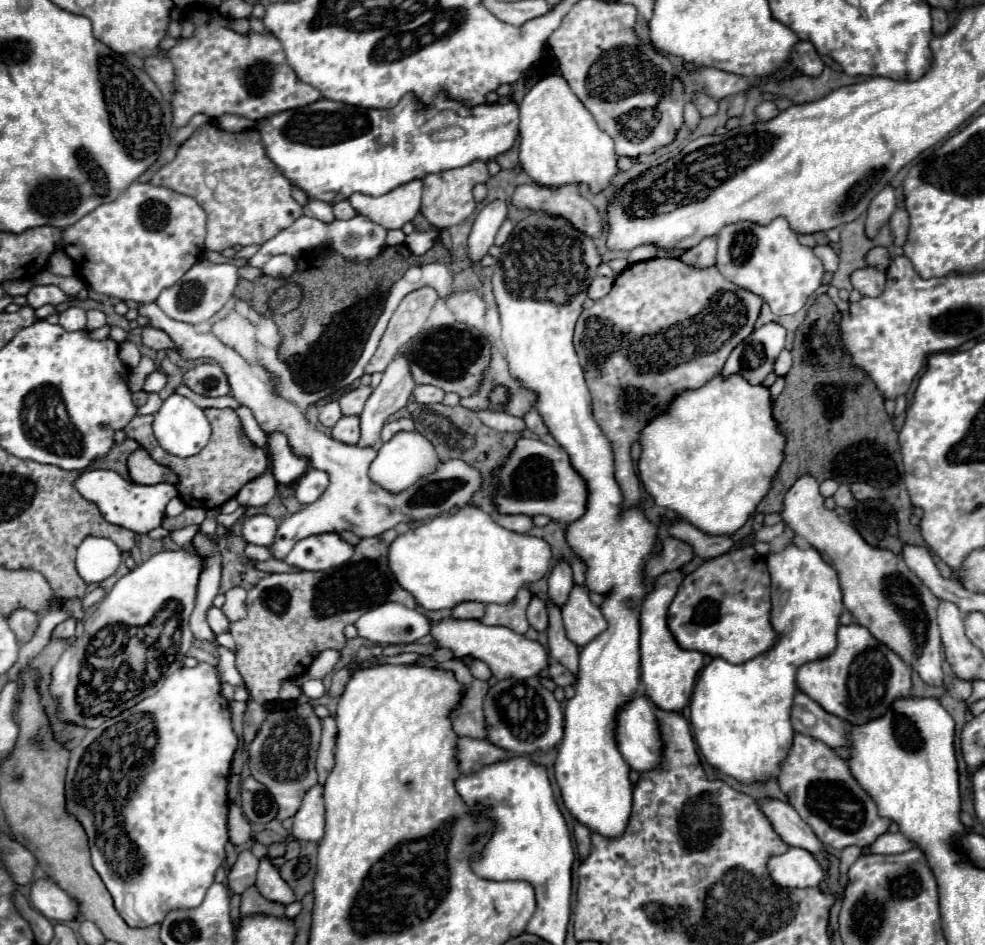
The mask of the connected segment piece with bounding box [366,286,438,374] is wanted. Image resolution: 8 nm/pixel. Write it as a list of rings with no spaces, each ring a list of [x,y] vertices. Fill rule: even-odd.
[[[424,286],[410,292],[400,302],[394,316],[390,318],[388,330],[382,336],[374,358],[366,366],[368,374],[384,372],[384,368],[392,362],[392,358],[396,358],[396,354],[404,348],[404,344],[408,344],[408,340],[412,340],[424,328],[436,300],[438,300],[436,290]]]

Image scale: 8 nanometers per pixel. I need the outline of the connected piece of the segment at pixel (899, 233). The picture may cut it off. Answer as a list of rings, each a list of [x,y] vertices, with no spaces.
[[[902,202],[898,204],[896,212],[892,214],[890,218],[890,232],[894,236],[894,244],[896,246],[902,246],[906,242],[906,232],[908,232],[908,214],[902,206]]]

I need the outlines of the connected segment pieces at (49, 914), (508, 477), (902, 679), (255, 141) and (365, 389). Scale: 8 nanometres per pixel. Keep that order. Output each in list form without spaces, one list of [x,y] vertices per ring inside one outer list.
[[[50,878],[32,882],[30,900],[46,918],[54,922],[70,922],[72,918],[76,918],[78,912],[76,902]]]
[[[520,438],[504,464],[494,470],[494,506],[498,514],[546,514],[558,522],[574,522],[584,514],[586,482],[570,466],[568,454],[560,446],[550,446],[538,438]]]
[[[848,624],[838,628],[836,650],[820,660],[808,662],[796,672],[798,690],[818,702],[826,712],[850,722],[852,726],[868,724],[880,718],[894,700],[910,696],[910,668],[886,644],[880,644],[868,628]]]
[[[208,120],[200,128],[192,132],[192,136],[178,148],[176,158],[160,168],[150,180],[154,186],[164,186],[174,192],[192,196],[206,212],[206,250],[222,252],[232,246],[248,246],[248,244],[264,244],[296,218],[302,216],[302,206],[292,198],[290,182],[278,174],[276,166],[266,158],[264,146],[260,142],[260,134],[256,130],[244,132],[226,132],[214,120]]]
[[[360,386],[356,390],[350,390],[346,392],[338,402],[340,402],[340,408],[342,408],[342,414],[344,416],[360,416],[362,408],[364,408],[364,402],[368,400],[372,388],[370,386]]]

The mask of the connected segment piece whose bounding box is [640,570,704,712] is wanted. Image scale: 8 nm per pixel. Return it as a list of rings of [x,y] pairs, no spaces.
[[[666,572],[660,578],[656,578],[652,590],[644,596],[642,606],[640,606],[640,682],[644,686],[644,696],[650,698],[658,708],[670,712],[682,712],[692,696],[692,686],[696,682],[696,676],[700,668],[704,666],[704,656],[694,650],[682,650],[672,632],[668,630],[666,624],[666,612],[668,606],[678,590],[678,584],[682,582],[682,572]]]

